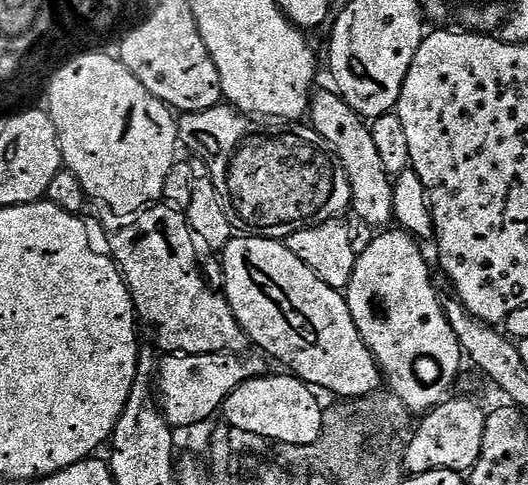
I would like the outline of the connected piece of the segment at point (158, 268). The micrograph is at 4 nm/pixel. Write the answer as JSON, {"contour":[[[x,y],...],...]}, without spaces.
{"contour":[[[159,204],[156,210],[151,210],[141,218],[141,232],[143,238],[137,246],[133,240],[119,240],[111,258],[114,265],[123,273],[127,281],[127,291],[131,294],[131,303],[135,306],[138,321],[143,322],[155,333],[159,341],[158,349],[163,352],[176,354],[243,354],[248,349],[249,339],[247,333],[241,328],[233,308],[227,303],[227,296],[222,289],[207,283],[203,270],[199,267],[199,254],[195,251],[197,239],[191,232],[184,211],[175,210],[166,204]]]}

